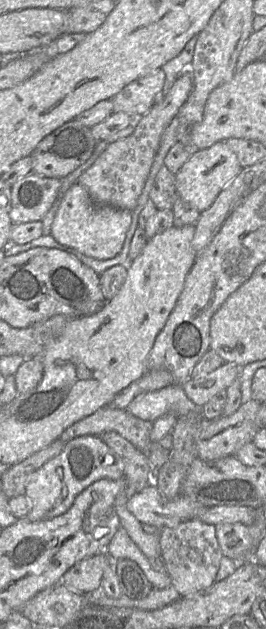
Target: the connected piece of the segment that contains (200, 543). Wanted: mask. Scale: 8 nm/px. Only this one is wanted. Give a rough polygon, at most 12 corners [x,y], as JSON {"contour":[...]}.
{"contour":[[215,525],[161,529],[171,586],[184,597],[214,584],[223,557]]}

